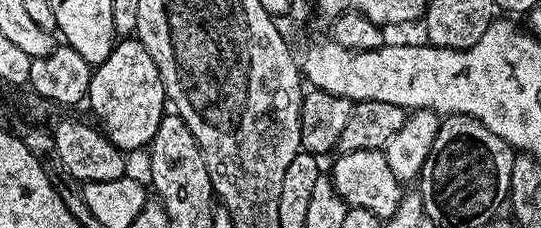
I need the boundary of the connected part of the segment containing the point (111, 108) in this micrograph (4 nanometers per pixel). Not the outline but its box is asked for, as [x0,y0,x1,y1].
[86,38,168,152]

